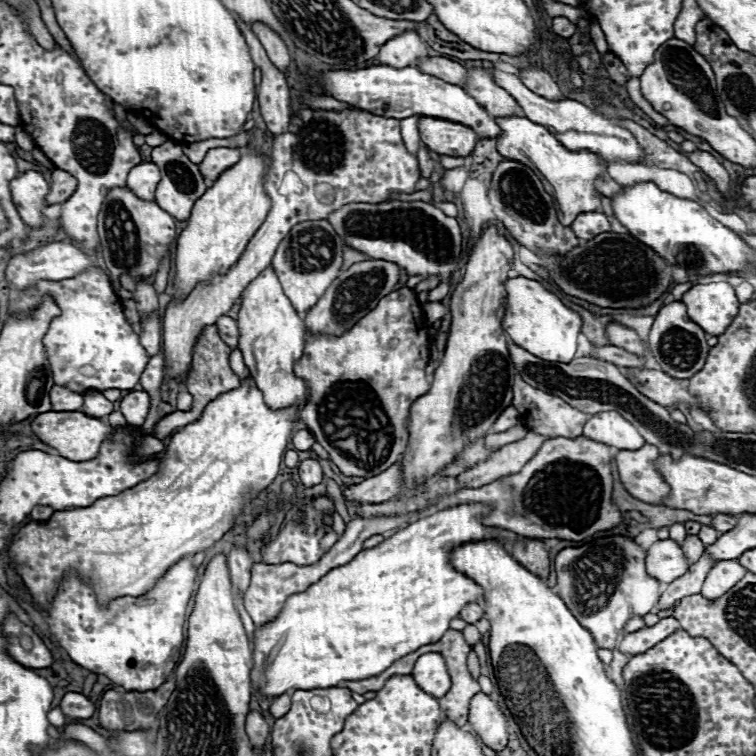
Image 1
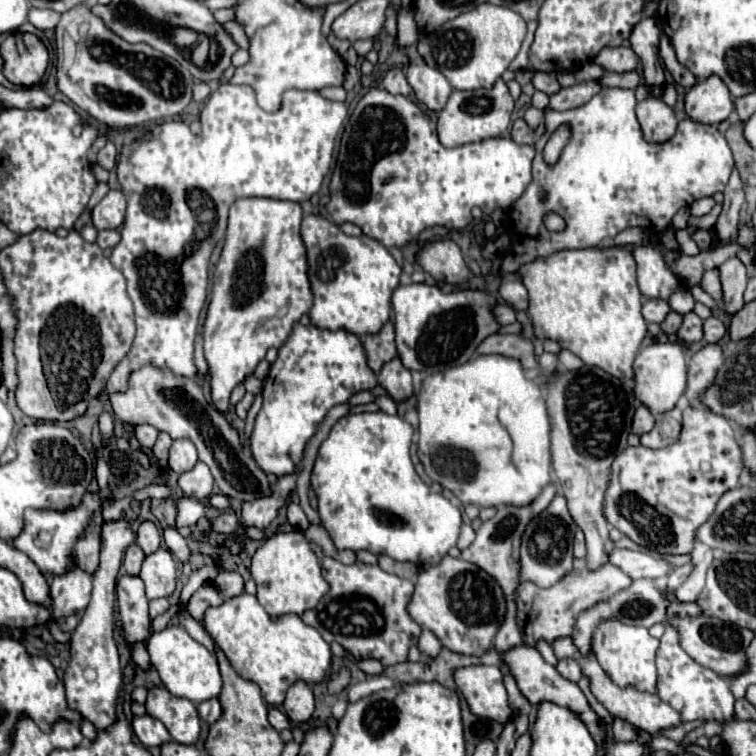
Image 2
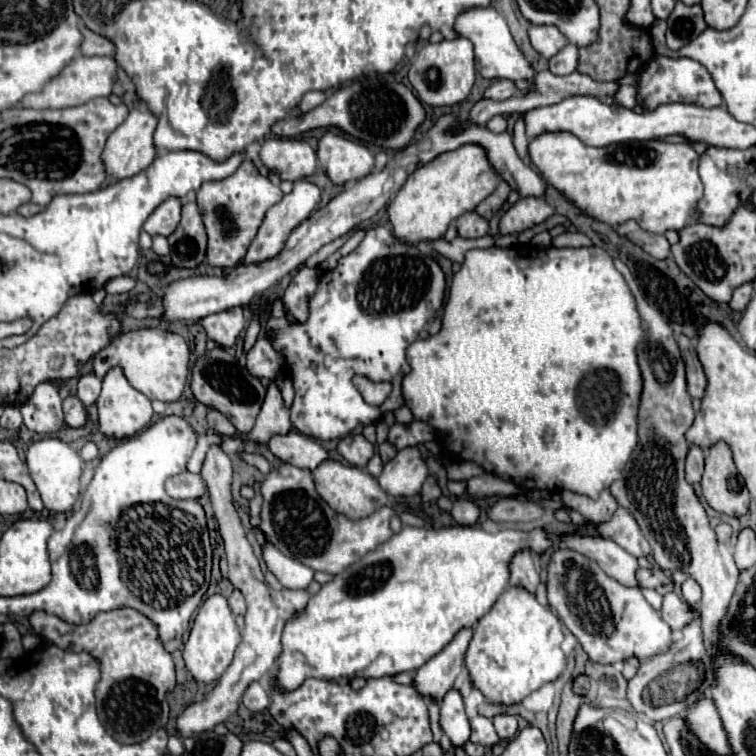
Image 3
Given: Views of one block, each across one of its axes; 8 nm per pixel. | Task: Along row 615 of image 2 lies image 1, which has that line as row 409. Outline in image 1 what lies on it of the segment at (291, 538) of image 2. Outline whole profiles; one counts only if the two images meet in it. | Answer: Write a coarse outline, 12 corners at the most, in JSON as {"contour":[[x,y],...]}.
{"contour":[[266,268],[242,294],[238,348],[270,410],[310,402],[304,322]]}

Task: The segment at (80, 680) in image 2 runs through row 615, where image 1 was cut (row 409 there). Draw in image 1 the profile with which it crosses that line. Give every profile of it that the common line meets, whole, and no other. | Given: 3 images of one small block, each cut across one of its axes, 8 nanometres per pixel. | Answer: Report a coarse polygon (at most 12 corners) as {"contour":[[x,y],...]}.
{"contour":[[98,390],[84,392],[86,416],[102,418],[114,410]]}

